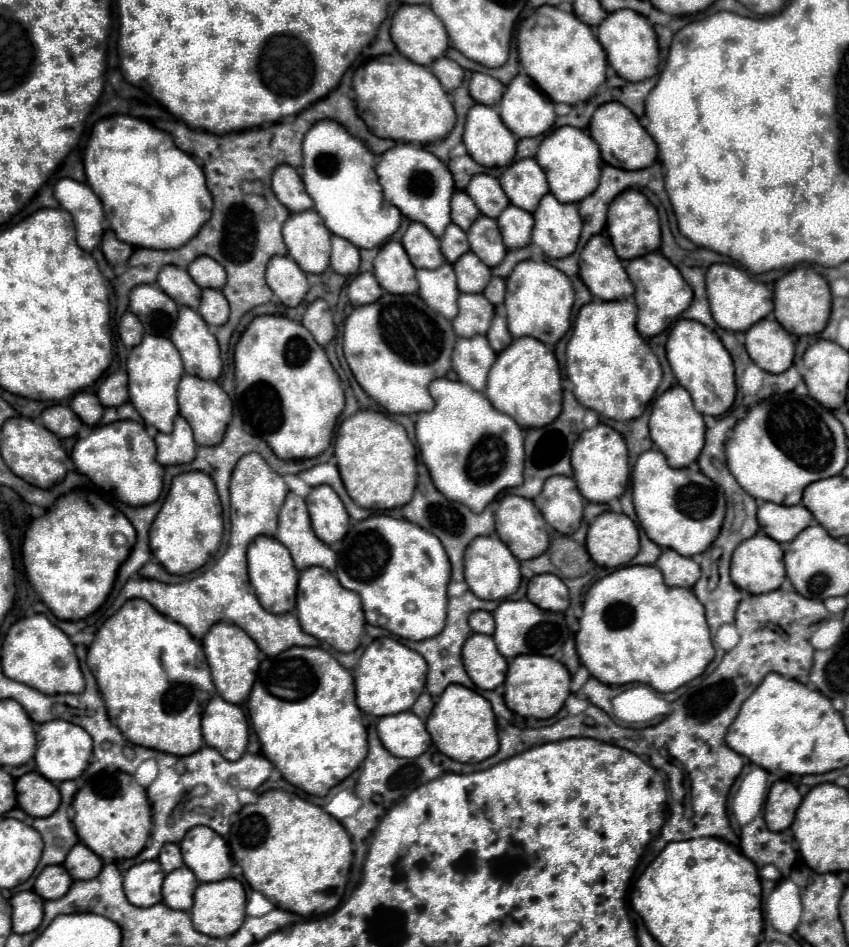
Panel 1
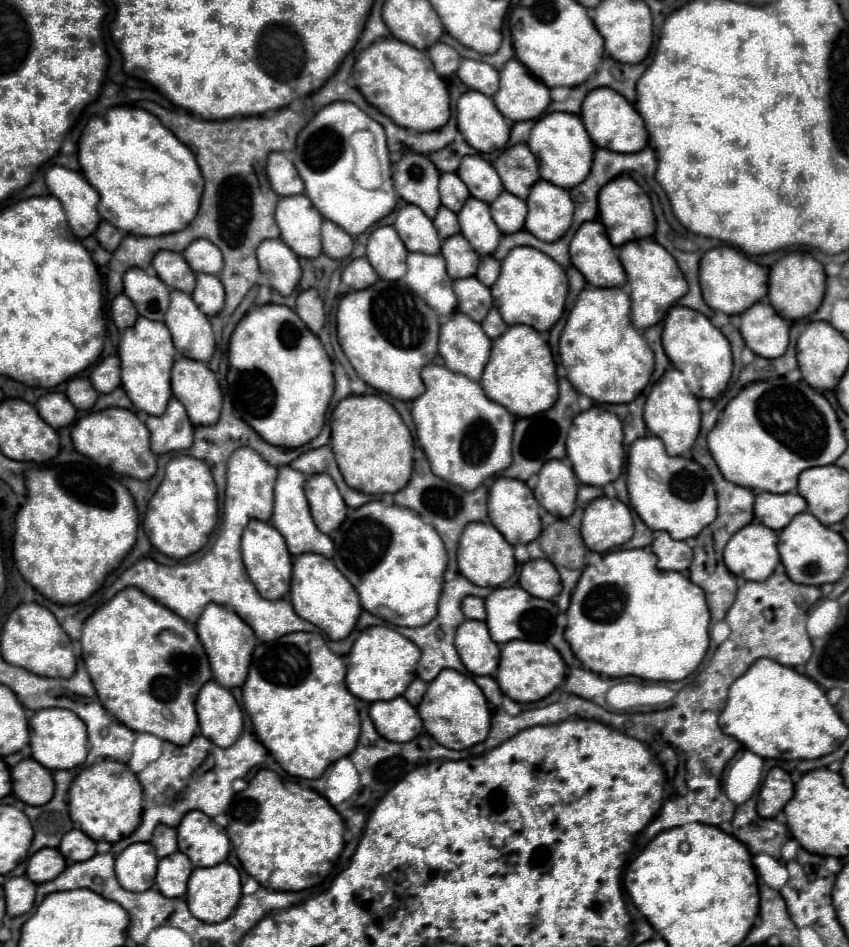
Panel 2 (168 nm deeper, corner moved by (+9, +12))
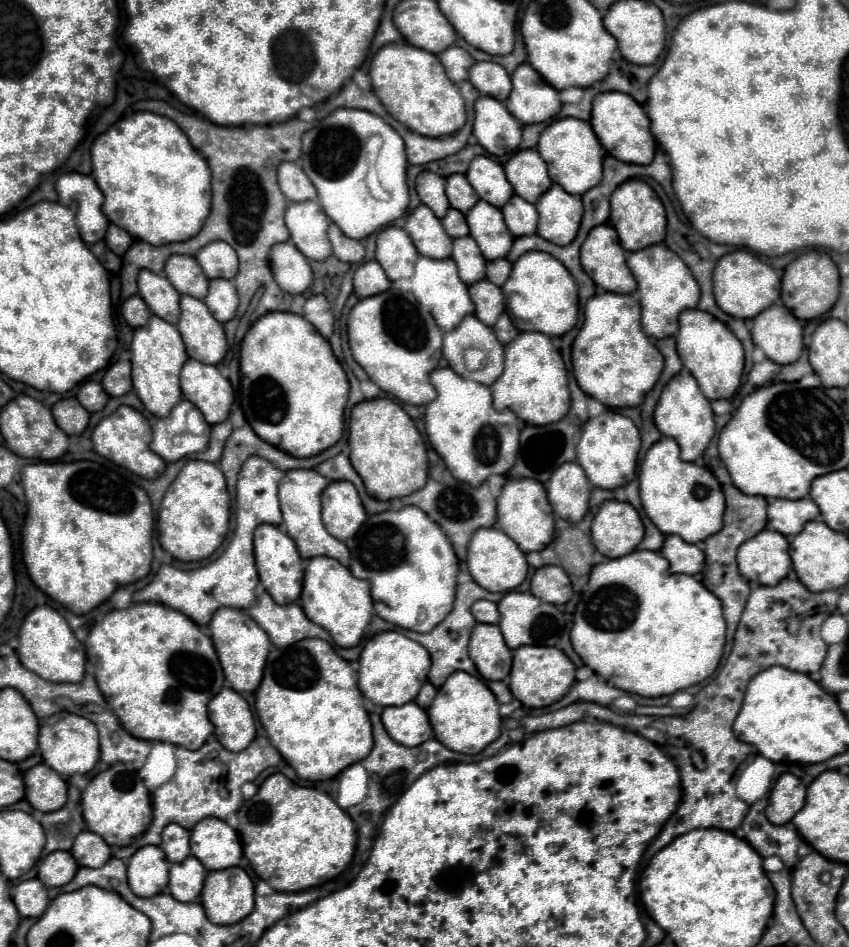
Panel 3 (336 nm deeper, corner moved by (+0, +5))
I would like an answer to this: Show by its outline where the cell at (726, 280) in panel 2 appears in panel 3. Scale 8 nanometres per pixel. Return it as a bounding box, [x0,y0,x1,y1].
[714,248,780,319]

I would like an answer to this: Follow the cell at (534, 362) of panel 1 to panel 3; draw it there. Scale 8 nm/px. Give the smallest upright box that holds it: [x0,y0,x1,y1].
[490,333,570,425]

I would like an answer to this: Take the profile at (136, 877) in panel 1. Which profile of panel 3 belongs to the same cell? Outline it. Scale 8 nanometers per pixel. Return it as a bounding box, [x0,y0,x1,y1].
[128,845,170,897]

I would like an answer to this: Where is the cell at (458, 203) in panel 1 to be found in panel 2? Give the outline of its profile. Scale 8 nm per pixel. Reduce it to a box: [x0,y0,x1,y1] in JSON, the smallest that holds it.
[439,174,469,214]

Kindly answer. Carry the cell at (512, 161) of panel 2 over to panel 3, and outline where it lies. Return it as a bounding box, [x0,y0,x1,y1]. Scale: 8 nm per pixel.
[504,149,552,203]

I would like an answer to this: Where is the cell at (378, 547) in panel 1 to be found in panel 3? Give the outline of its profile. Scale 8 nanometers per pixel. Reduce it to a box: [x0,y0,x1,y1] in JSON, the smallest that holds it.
[346,507,458,631]

